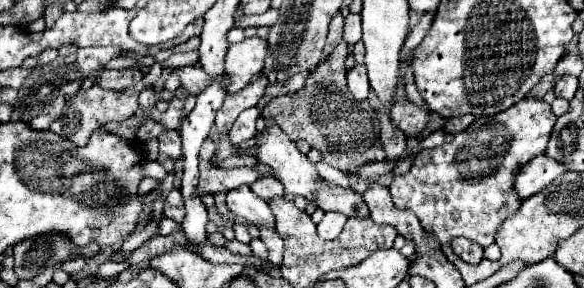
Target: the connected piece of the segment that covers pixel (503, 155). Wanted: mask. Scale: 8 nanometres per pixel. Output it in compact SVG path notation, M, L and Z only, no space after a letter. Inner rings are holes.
M523 99L493 117L477 117L469 131L441 147L423 149L411 171L393 179L389 191L395 207L413 211L423 229L431 231L443 247L449 247L455 237L471 239L481 247L493 245L501 223L523 201L513 189L515 175L533 157L545 153L555 119L541 99Z

